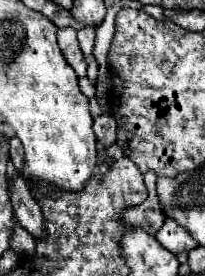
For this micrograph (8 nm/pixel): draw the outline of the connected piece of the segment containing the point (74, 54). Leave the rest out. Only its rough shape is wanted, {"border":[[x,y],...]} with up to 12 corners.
{"border":[[57,31],[59,47],[79,77],[87,73],[87,63],[77,43],[77,33]]}

